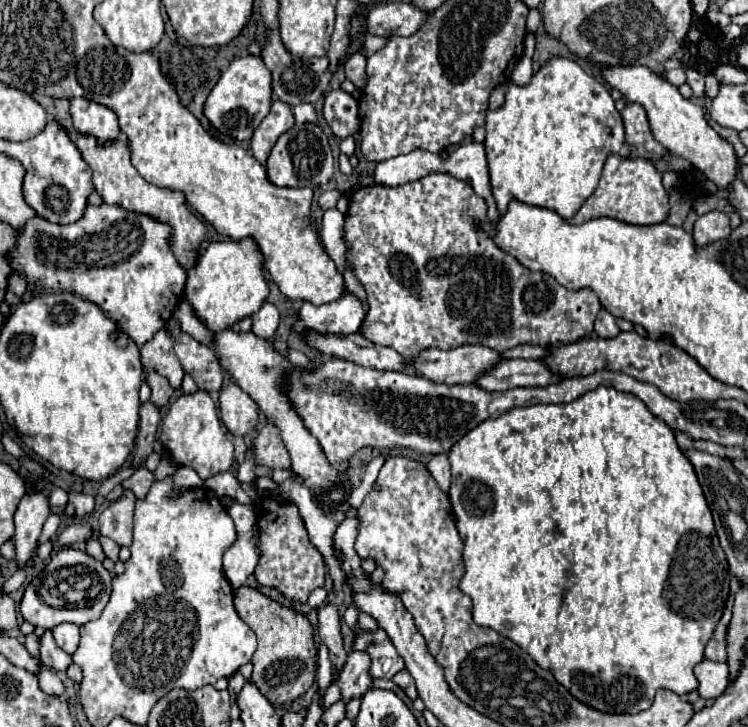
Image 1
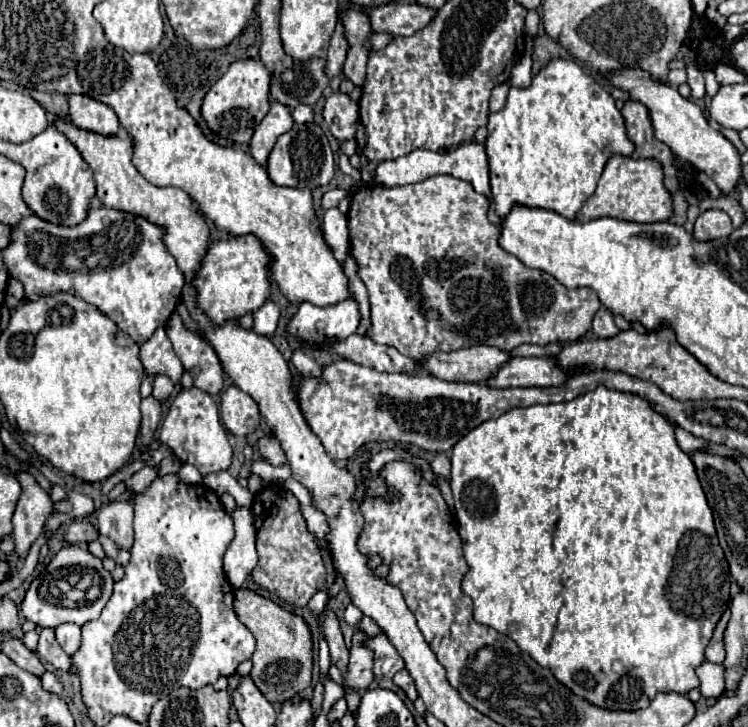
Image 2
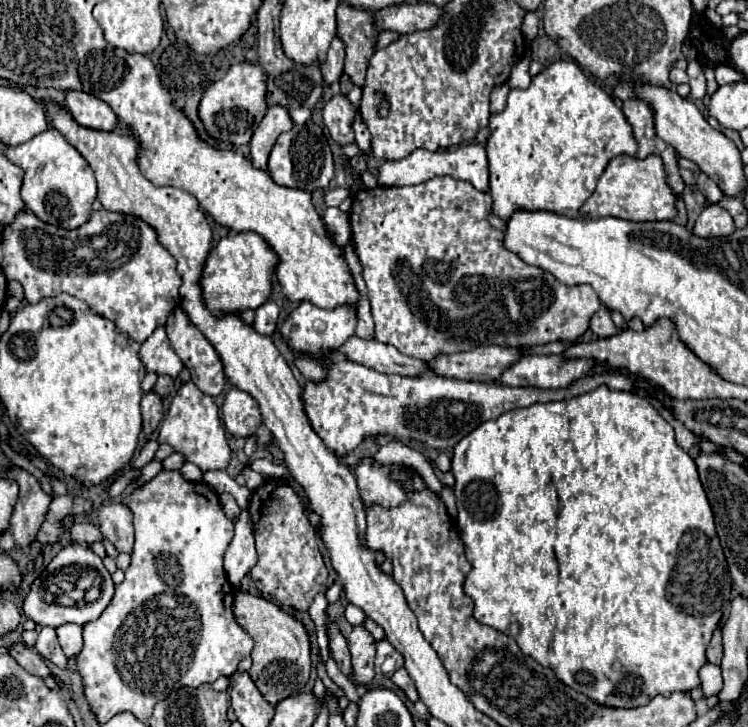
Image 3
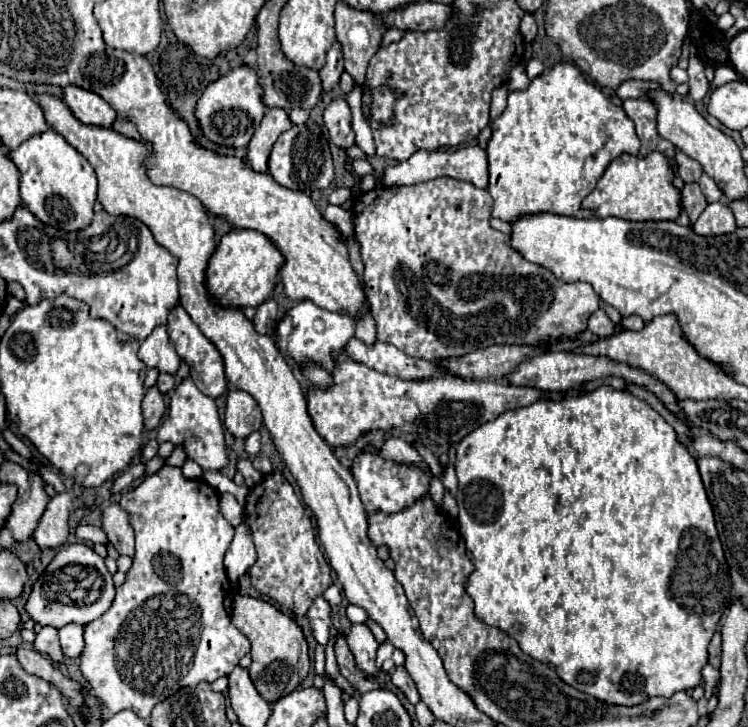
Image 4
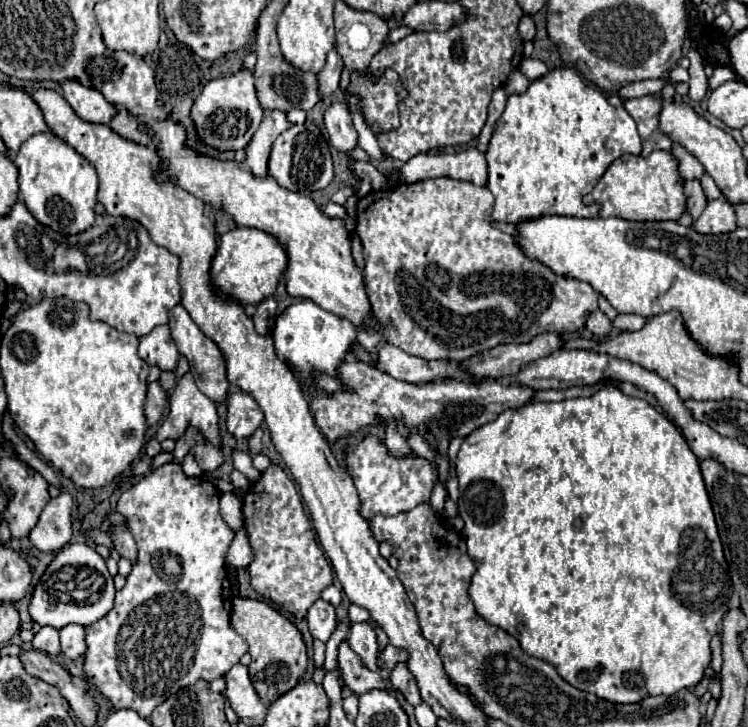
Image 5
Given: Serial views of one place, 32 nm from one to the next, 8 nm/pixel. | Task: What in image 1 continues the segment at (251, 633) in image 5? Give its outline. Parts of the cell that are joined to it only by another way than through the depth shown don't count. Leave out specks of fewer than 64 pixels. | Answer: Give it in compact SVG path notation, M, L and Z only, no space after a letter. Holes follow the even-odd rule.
M240 586L234 590L234 606L240 618L256 632L258 650L252 656L252 682L268 698L272 706L290 706L314 684L318 658L314 644L314 628L308 618L280 602L264 596L256 588Z

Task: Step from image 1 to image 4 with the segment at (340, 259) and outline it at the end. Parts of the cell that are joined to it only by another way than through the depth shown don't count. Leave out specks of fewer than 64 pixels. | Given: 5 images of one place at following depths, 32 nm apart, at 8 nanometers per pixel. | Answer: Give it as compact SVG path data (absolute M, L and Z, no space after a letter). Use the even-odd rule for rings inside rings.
M328 206L326 212L324 212L324 218L338 228L338 232L340 232L340 236L344 240L354 234L352 232L352 214L346 212L346 210L342 210L340 206Z

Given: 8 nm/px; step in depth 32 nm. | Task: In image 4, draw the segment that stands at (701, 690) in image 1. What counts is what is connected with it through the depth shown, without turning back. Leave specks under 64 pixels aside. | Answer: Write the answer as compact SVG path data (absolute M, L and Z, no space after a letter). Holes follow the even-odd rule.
M706 664L702 668L702 680L704 680L704 698L708 700L720 686L720 670L714 668L712 664Z

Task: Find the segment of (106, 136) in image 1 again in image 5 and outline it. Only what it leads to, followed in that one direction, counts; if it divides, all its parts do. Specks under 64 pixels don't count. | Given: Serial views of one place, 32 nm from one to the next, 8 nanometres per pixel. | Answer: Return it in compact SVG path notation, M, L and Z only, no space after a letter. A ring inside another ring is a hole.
M74 80L62 86L62 96L84 122L108 124L116 116L116 108L112 108L112 104L108 104L100 92L94 88L84 88Z

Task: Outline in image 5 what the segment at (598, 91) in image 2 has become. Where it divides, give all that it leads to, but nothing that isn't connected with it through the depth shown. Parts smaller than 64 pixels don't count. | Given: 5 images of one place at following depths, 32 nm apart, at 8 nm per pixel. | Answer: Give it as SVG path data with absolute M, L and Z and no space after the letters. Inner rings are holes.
M562 66L530 82L522 94L508 96L504 114L494 124L494 134L486 150L488 160L488 190L494 194L492 218L518 224L520 220L542 214L560 214L574 218L596 218L600 206L584 206L582 198L592 192L600 176L622 154L640 154L640 136L636 122L620 106L612 106L600 88L588 84L576 68Z

